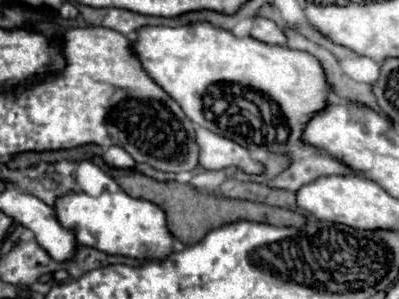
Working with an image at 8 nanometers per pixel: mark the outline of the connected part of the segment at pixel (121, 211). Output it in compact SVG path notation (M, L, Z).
M71 192L57 200L55 204L57 218L65 228L75 228L77 242L83 246L97 248L107 254L119 254L129 256L137 260L149 260L149 262L161 262L171 256L173 246L173 234L167 228L165 212L149 202L131 198L125 192L103 192L99 196L87 196L83 192Z

